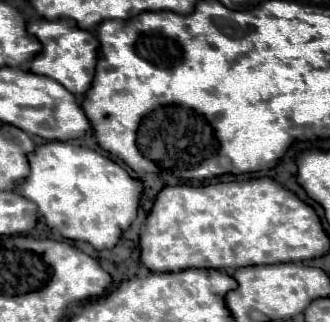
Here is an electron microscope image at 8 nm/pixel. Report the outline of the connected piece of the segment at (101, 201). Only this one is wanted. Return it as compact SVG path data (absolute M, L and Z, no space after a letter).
M47 142L29 154L29 164L31 174L19 192L39 206L39 216L49 228L59 230L61 236L89 242L97 250L105 250L113 248L137 218L143 182L131 178L131 174L109 156L85 146Z

